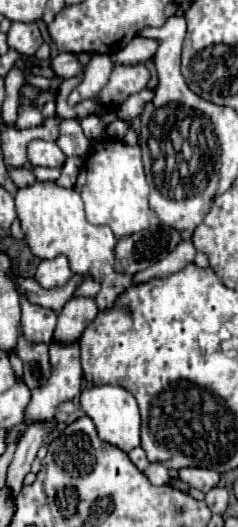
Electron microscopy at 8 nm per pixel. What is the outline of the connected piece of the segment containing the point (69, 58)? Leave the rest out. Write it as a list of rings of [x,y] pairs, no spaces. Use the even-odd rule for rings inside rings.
[[[60,53],[60,55],[56,55],[56,57],[52,59],[50,67],[54,69],[56,75],[60,75],[60,77],[64,77],[64,79],[76,77],[78,73],[82,73],[82,63],[80,63],[78,57],[72,55],[72,53]]]

